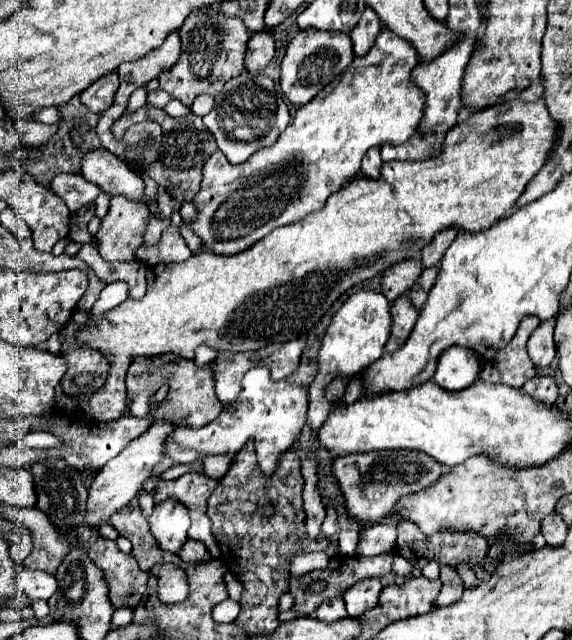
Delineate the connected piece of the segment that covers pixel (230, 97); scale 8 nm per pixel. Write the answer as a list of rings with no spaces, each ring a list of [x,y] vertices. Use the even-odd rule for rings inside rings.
[[[241,73],[237,77],[233,77],[231,81],[227,81],[227,85],[223,87],[223,91],[215,97],[215,105],[213,109],[203,117],[203,123],[207,125],[207,129],[211,131],[211,135],[217,141],[217,147],[225,153],[225,157],[231,163],[243,163],[247,161],[255,151],[273,145],[279,135],[285,131],[285,127],[289,125],[289,109],[285,105],[285,101],[281,99],[281,95],[275,89],[273,79],[261,75],[261,73]],[[243,127],[245,135],[251,133],[251,137],[233,137],[233,129]]]

